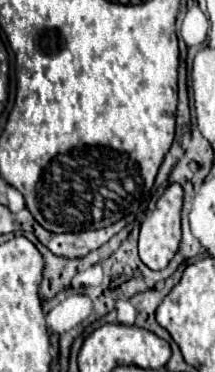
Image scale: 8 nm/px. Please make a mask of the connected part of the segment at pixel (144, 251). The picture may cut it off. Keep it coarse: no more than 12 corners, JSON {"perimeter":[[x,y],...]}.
{"perimeter":[[173,183],[141,223],[139,257],[165,269],[181,241],[183,189]]}

